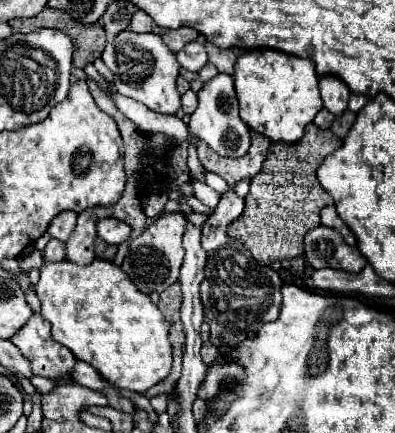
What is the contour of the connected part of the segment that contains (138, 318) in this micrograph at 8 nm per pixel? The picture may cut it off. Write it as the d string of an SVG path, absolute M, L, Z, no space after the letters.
M67 258L61 262L47 262L41 266L37 296L41 300L41 316L53 326L53 338L59 344L67 346L77 360L85 360L87 364L91 364L111 384L119 388L131 388L133 392L143 392L169 374L169 322L161 314L161 310L149 300L149 296L135 288L135 284L127 278L127 274L123 274L123 268L119 264L99 258L95 258L87 266L79 266Z

